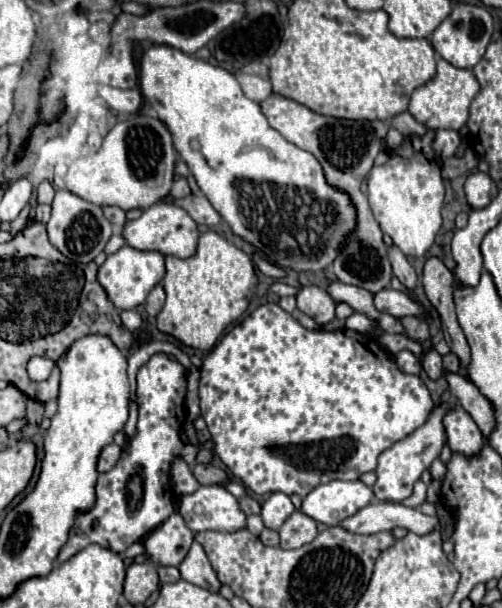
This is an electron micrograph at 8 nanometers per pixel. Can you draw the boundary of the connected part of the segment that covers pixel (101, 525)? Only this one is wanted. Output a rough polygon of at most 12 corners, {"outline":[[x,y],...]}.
{"outline":[[155,354],[137,374],[137,432],[99,474],[57,562],[123,554],[173,514],[187,372]]}

